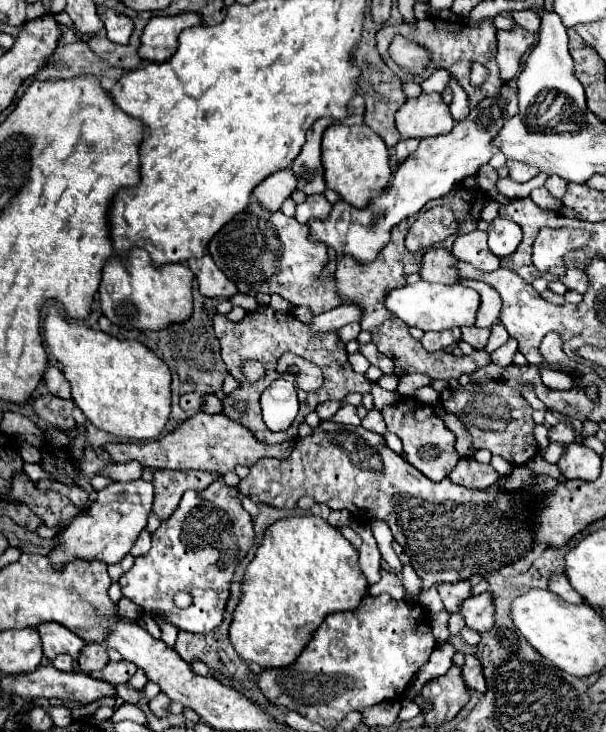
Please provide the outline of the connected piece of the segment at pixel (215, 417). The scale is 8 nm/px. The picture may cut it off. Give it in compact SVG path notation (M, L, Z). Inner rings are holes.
M199 412L187 418L177 430L163 436L163 444L159 440L151 442L127 442L127 444L105 444L105 452L113 462L129 462L137 460L143 466L151 468L167 468L167 470L205 470L205 472L229 472L237 464L251 466L261 458L287 458L293 450L293 442L283 442L279 446L263 446L255 440L255 436L243 428L239 422L229 420L225 414L205 414Z

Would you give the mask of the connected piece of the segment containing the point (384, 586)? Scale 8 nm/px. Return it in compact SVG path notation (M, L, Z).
M381 572L381 580L377 582L377 584L373 584L373 586L369 586L369 594L371 596L379 596L379 594L383 594L383 592L387 592L391 598L395 598L395 600L401 600L403 598L403 586L401 586L401 580L393 574L393 572Z

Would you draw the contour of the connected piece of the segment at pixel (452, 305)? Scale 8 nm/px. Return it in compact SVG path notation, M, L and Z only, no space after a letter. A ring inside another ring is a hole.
M419 280L417 284L407 284L403 288L391 290L389 296L385 298L385 306L407 326L421 328L423 332L447 330L453 326L475 324L475 312L479 308L479 294L473 288L467 288L463 284L431 284L431 282Z

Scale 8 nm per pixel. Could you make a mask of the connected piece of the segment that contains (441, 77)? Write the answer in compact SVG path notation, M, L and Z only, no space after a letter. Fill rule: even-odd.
M437 70L433 76L429 76L423 82L423 92L425 94L433 94L433 92L443 94L449 88L449 80L451 80L451 76L445 70Z

